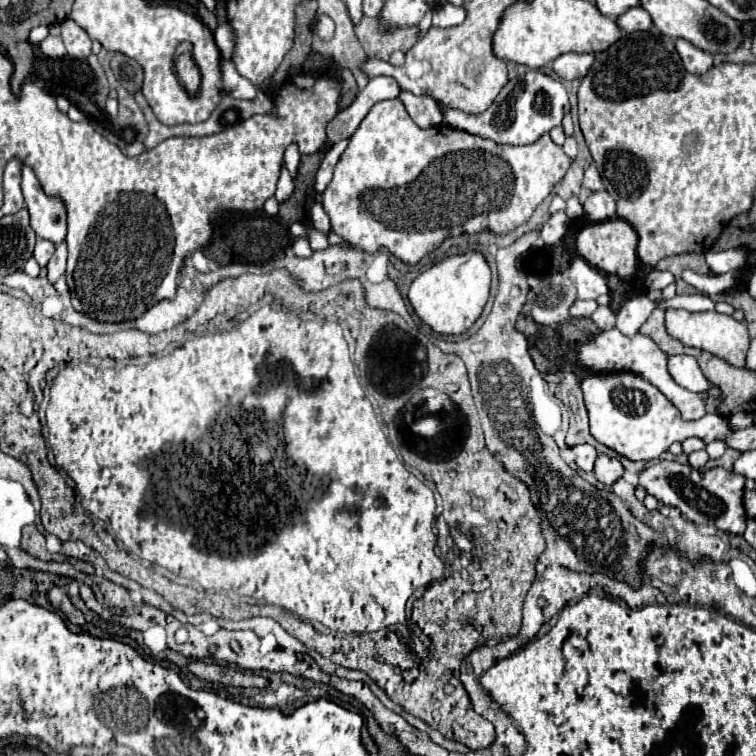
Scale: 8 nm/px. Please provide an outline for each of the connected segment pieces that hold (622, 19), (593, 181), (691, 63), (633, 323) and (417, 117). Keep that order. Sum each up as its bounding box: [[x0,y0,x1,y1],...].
[[617,8,651,32],[583,164,603,190],[675,38,713,76],[617,294,661,336],[399,92,443,128]]

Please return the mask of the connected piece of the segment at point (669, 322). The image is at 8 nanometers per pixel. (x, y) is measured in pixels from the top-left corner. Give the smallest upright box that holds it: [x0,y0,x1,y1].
[665,308,749,368]

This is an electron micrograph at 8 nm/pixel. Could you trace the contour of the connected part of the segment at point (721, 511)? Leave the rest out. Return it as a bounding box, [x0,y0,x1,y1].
[637,460,745,534]

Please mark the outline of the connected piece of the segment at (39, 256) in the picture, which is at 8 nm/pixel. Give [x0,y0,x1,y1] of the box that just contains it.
[35,238,55,266]

